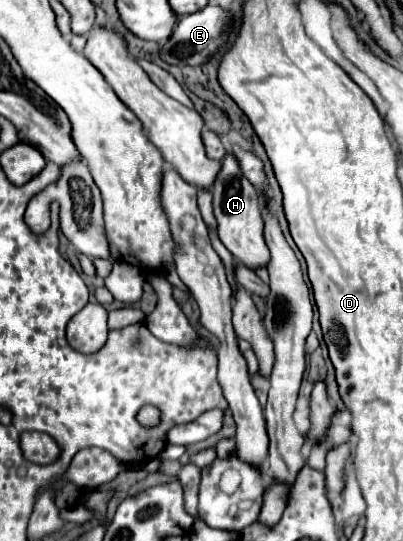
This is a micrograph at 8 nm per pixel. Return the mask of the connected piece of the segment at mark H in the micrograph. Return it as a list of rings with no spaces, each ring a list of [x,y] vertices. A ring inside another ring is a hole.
[[[227,151],[221,161],[221,171],[211,187],[213,193],[213,209],[217,219],[217,233],[223,245],[233,253],[237,263],[247,265],[249,269],[257,269],[269,263],[269,249],[263,239],[263,217],[259,207],[259,197],[255,187],[251,187],[249,179],[239,171],[239,161],[235,161],[233,153]]]

